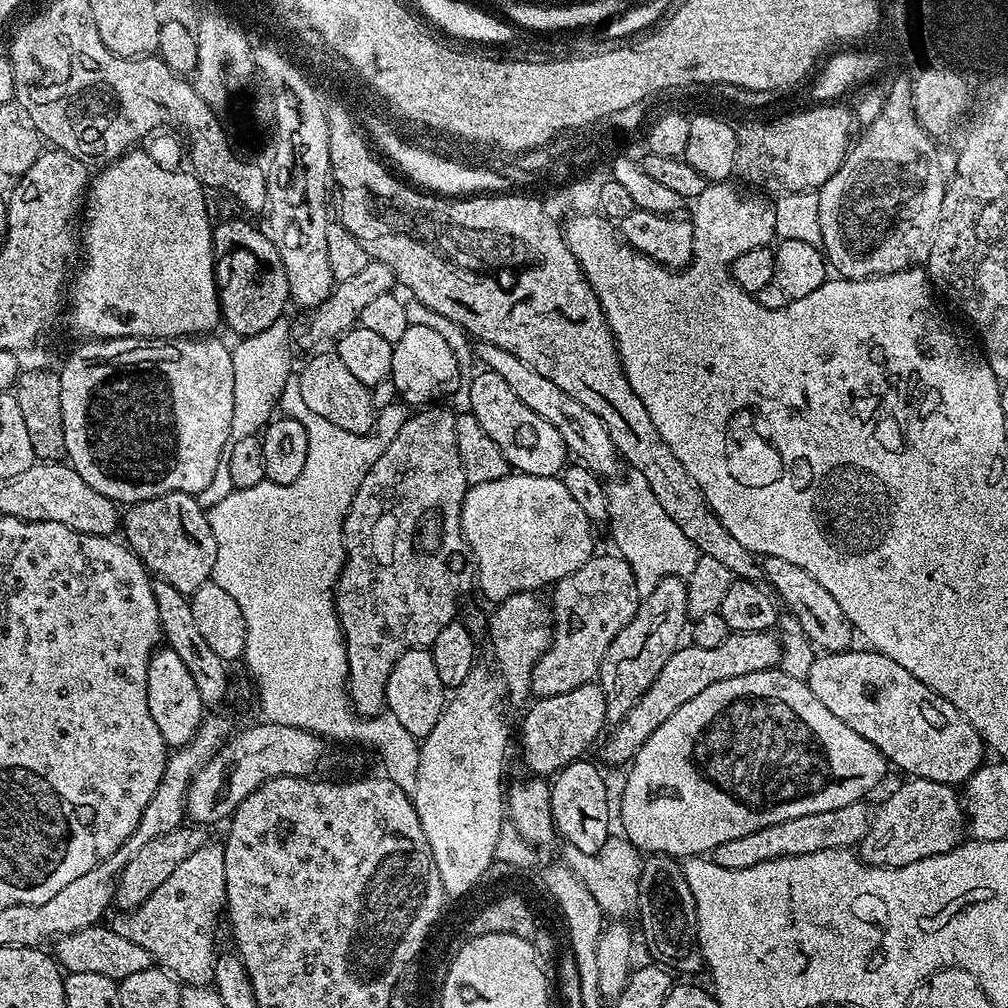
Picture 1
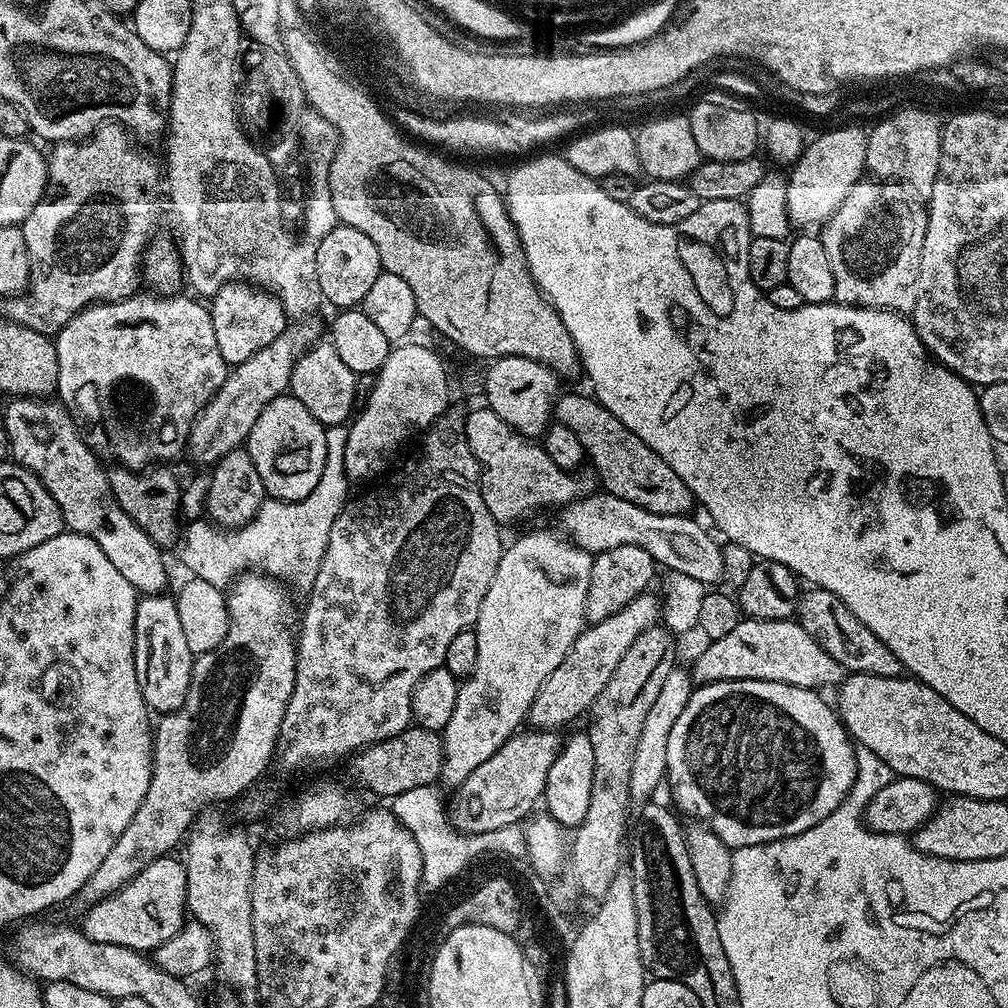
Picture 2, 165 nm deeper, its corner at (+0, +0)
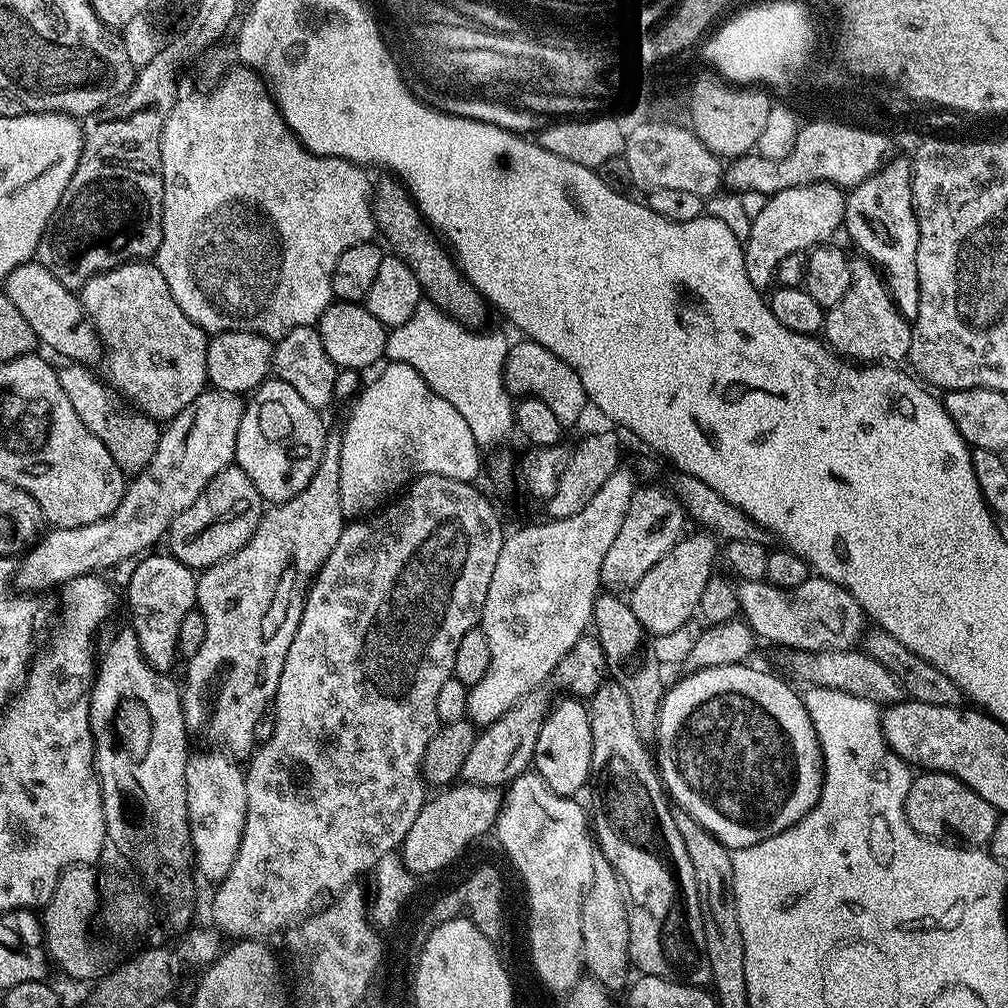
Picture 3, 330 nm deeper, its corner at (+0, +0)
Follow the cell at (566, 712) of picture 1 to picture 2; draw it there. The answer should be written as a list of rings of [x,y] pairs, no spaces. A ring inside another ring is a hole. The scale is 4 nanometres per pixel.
[[[552,730],[524,731],[511,736],[455,789],[453,796],[456,797],[452,805],[447,805],[446,811],[448,823],[457,833],[483,834],[511,824],[519,825],[533,811],[531,808],[541,803],[546,778],[550,766],[554,766],[554,758],[558,758],[562,740]]]

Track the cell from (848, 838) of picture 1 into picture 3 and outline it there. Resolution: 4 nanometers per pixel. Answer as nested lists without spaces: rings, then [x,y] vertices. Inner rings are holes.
[[[921,771],[915,777],[904,799],[906,818],[918,834],[928,840],[939,840],[969,850],[980,850],[991,845],[998,813],[986,798],[974,794],[958,778],[945,772]]]

